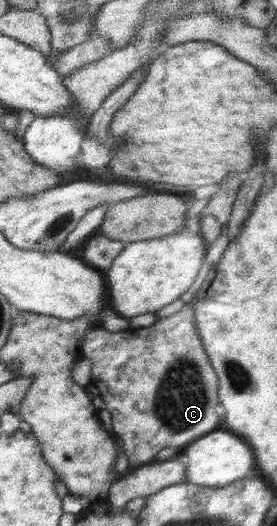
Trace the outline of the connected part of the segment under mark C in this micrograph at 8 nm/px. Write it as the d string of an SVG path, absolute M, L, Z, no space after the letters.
M186 304L177 313L158 319L148 327L110 332L98 325L85 334L82 354L91 362L90 383L98 388L99 396L106 403L105 409L111 414L113 435L122 442L130 467L143 467L162 449L184 448L223 424L222 417L216 412L218 377L195 329L195 312L191 306Z

